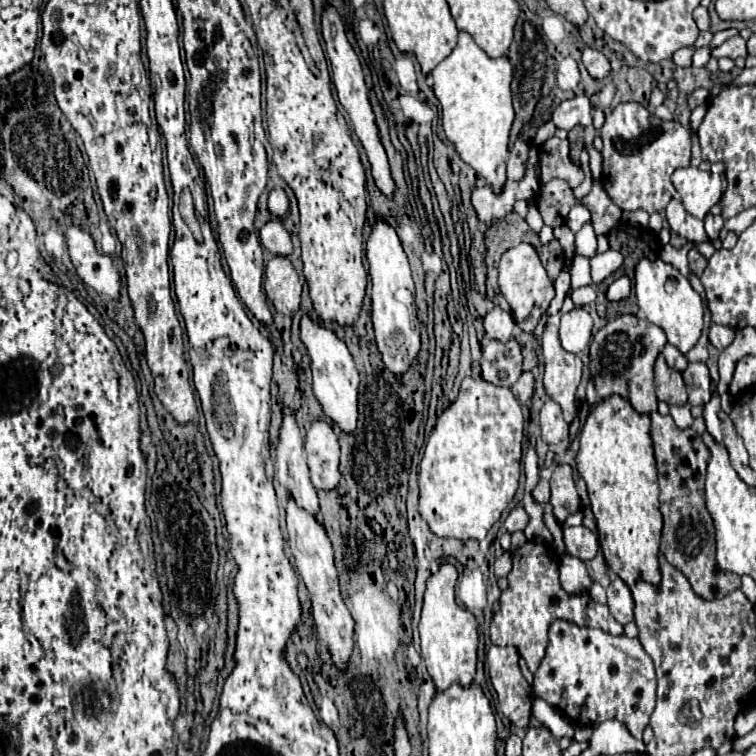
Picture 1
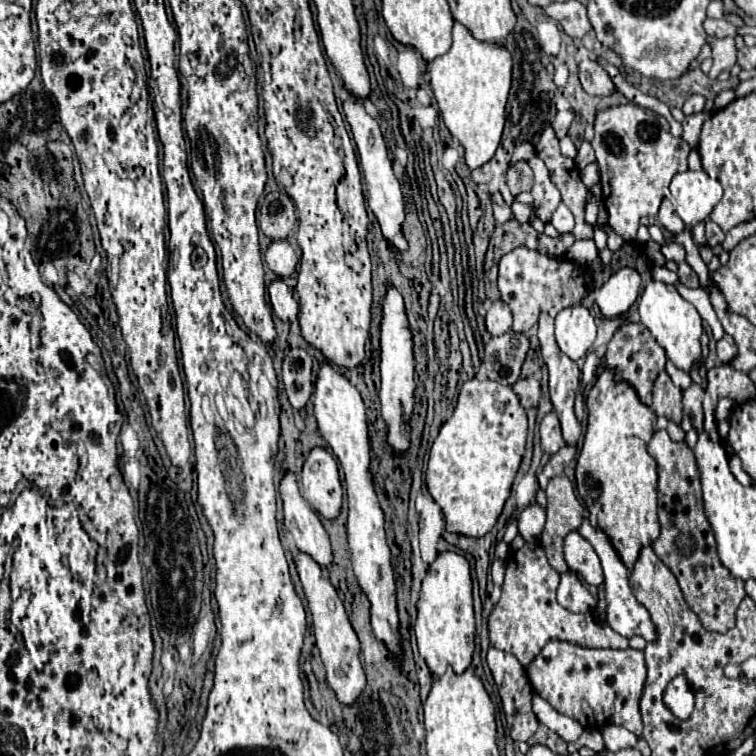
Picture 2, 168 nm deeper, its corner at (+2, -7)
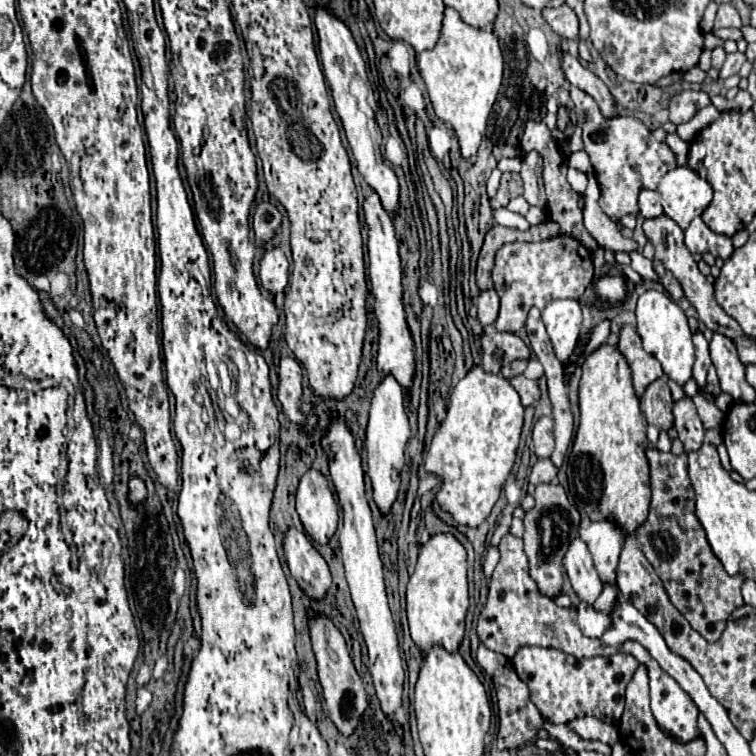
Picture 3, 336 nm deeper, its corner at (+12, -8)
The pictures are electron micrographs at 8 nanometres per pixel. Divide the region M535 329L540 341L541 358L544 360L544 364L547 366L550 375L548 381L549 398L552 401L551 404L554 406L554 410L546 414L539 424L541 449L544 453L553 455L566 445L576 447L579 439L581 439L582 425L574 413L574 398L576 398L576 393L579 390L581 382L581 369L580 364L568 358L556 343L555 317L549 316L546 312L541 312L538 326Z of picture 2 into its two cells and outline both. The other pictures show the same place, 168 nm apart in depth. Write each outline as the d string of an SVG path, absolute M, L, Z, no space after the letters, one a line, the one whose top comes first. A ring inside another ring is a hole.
M541 312L538 326L536 326L535 329L538 340L540 341L541 358L544 360L544 364L547 366L550 375L548 387L550 392L549 398L550 401L552 401L551 404L554 406L553 412L556 413L561 423L561 432L563 434L565 444L567 446L576 447L579 439L581 439L580 435L583 431L582 425L574 413L574 398L576 398L576 393L579 390L579 384L581 382L580 364L577 361L572 361L571 358L568 358L556 343L555 317L549 316L546 312Z
M553 411L546 414L539 424L541 449L543 452L553 455L566 446L561 432L561 423Z

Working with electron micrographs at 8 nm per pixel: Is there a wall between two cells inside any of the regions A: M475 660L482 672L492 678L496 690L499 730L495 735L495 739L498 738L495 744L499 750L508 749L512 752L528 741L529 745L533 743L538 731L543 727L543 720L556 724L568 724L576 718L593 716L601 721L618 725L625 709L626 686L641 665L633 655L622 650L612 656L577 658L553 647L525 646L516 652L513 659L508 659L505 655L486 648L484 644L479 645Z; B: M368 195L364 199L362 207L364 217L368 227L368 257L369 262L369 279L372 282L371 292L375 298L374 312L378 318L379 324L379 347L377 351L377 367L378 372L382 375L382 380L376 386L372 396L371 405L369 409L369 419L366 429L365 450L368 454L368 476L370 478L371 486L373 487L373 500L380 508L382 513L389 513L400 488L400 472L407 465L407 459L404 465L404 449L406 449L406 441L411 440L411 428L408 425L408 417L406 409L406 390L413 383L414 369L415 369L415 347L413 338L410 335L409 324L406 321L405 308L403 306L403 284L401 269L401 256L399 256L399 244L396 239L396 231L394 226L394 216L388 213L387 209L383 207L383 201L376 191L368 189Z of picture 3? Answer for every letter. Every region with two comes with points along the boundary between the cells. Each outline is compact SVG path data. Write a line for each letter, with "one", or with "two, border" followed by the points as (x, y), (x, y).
A: two, border (511, 659), (511, 664), (517, 676), (527, 686), (529, 699), (543, 719)
B: two, border (382, 375), (385, 372), (389, 372), (406, 389)

